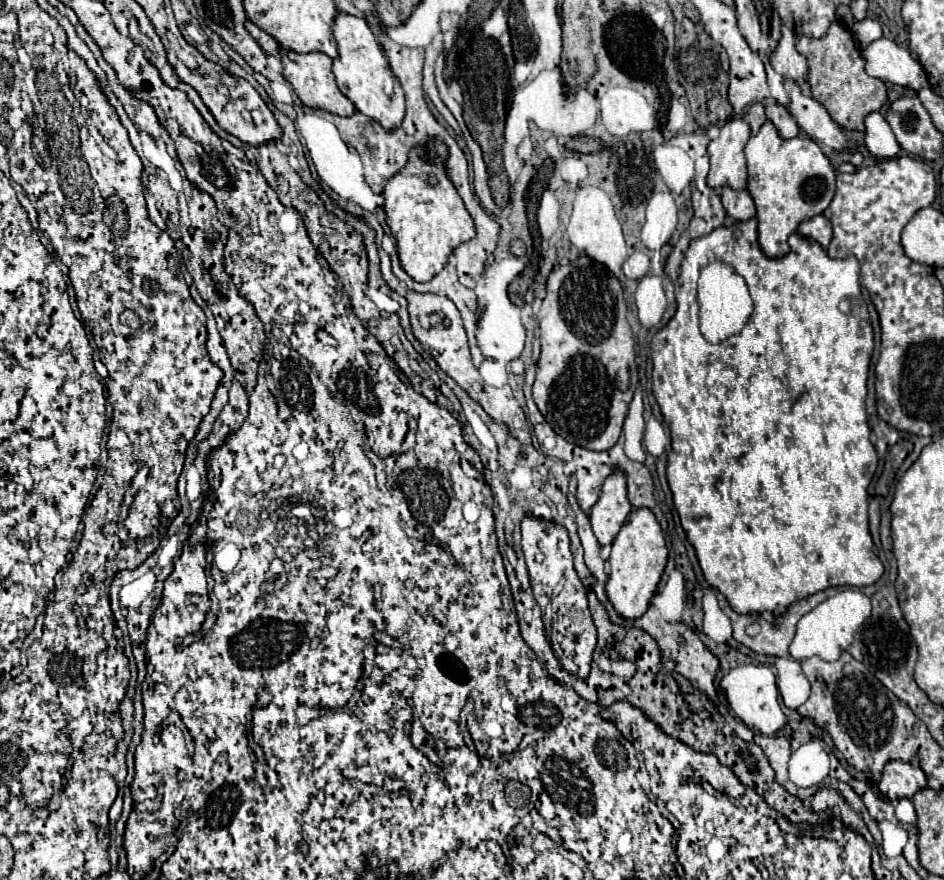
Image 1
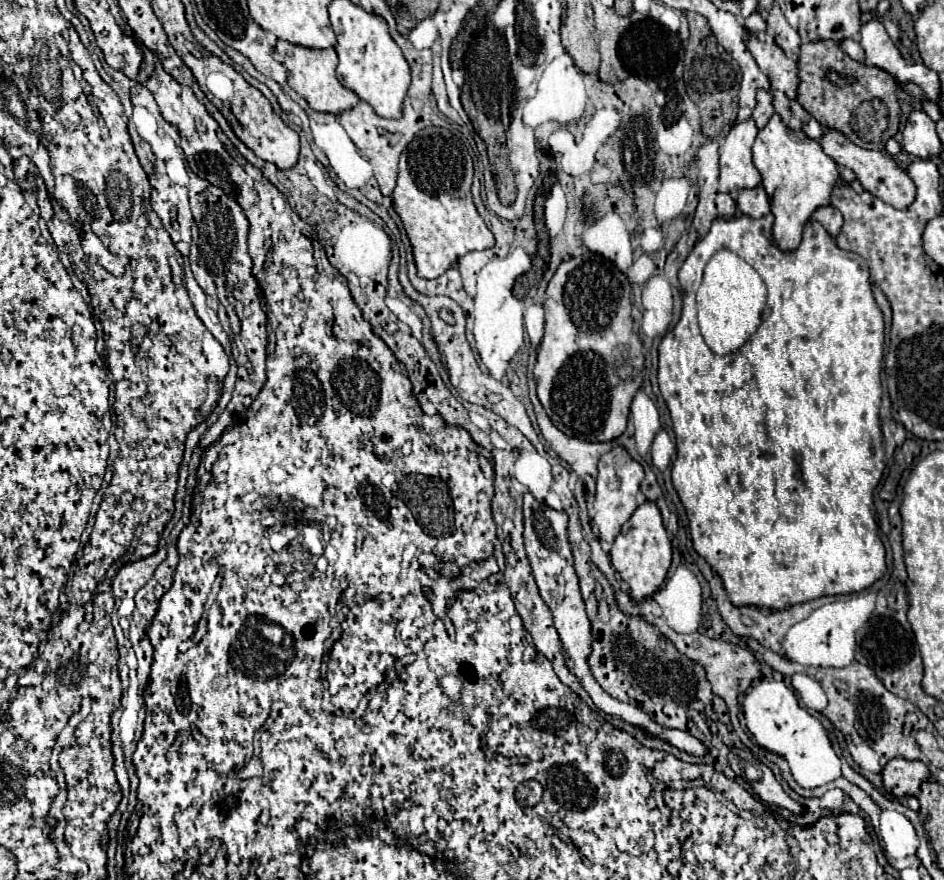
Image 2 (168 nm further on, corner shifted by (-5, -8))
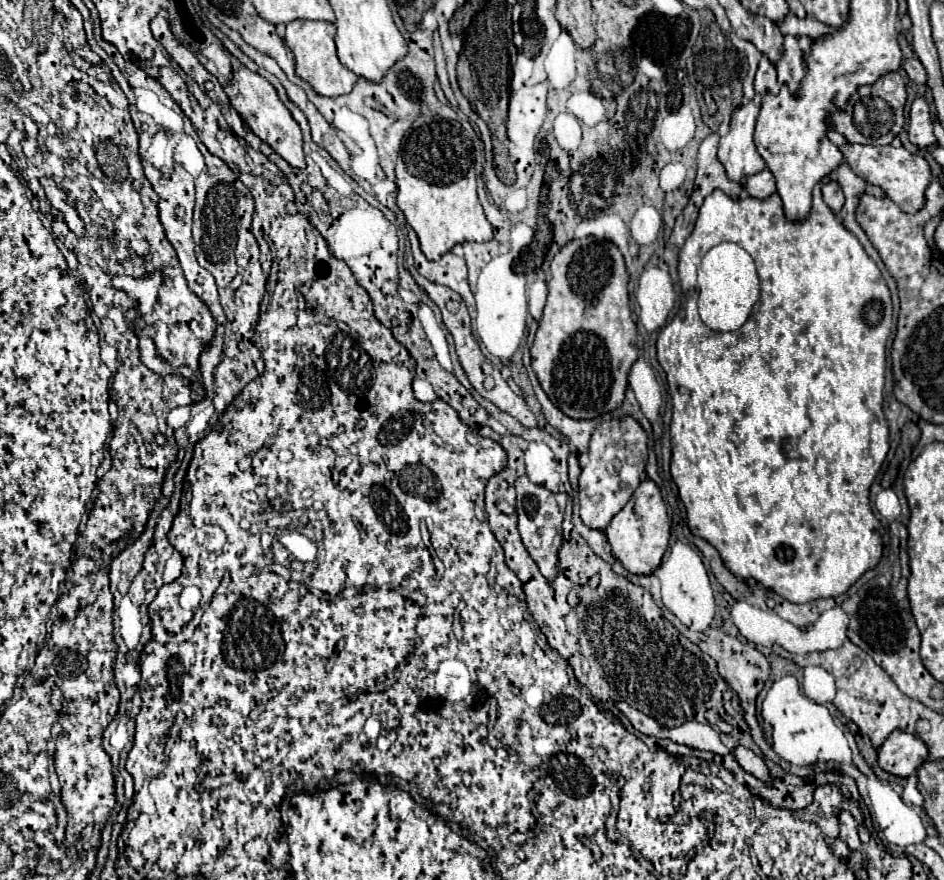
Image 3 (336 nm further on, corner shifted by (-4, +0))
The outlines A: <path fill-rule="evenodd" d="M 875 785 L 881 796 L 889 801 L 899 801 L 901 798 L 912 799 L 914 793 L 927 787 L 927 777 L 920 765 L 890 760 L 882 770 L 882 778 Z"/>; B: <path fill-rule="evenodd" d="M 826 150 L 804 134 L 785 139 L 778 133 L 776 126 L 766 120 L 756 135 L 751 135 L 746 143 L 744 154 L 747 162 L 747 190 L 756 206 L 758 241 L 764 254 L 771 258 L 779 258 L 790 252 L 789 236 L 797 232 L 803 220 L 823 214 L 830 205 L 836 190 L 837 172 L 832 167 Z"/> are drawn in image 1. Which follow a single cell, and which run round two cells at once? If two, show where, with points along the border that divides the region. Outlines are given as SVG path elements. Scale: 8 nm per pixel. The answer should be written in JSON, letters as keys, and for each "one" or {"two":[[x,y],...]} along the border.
{"A":"one","B":"one"}

